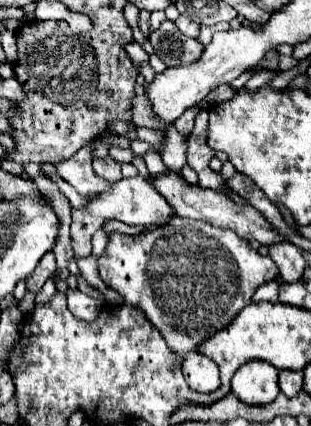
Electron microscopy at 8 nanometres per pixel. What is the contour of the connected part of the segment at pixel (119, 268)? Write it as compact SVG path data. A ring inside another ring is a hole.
M173 218L169 220L169 224L156 228L156 238L153 234L138 235L140 236L111 234L105 252L97 260L99 276L109 288L117 290L127 304L143 308L147 318L167 340L167 346L183 356L183 376L187 384L203 394L215 392L221 384L219 368L213 360L197 352L199 344L211 338L217 330L223 330L251 302L253 292L261 284L279 278L279 268L269 256L261 256L257 250L253 250L245 238L229 229L211 226L207 222Z

